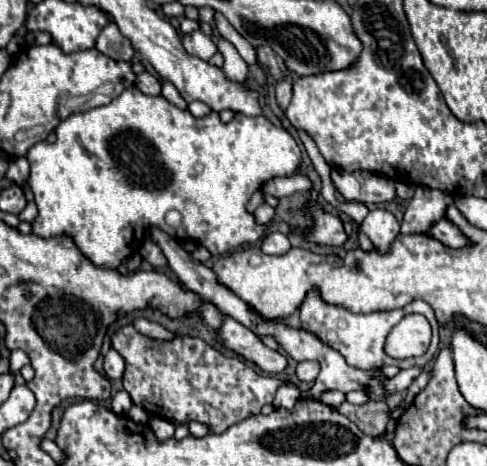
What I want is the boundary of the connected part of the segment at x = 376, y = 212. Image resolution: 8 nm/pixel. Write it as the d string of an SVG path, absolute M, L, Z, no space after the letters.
M376 207L362 221L362 231L368 235L368 239L372 241L378 253L388 253L392 247L392 241L400 233L400 223L390 211Z

